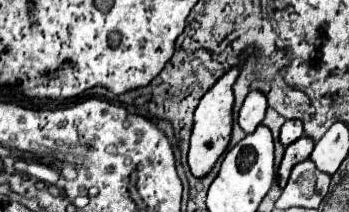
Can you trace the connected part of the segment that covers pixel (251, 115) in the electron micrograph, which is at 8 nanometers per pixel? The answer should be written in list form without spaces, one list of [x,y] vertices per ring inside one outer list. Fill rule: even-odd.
[[[251,90],[247,94],[241,110],[239,110],[239,118],[237,118],[239,126],[245,132],[253,132],[261,124],[263,116],[265,116],[265,108],[267,108],[265,94],[261,90]]]

